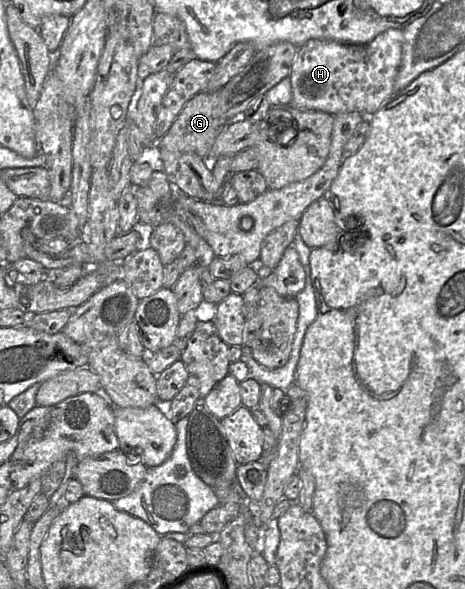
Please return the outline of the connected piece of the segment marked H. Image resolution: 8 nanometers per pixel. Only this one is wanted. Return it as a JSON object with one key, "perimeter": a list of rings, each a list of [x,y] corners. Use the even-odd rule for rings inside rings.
{"perimeter":[[[388,29],[367,44],[346,44],[311,39],[298,46],[289,75],[291,104],[308,110],[318,110],[333,116],[359,112],[374,114],[394,93],[394,82],[402,59],[404,35],[402,29]]]}

